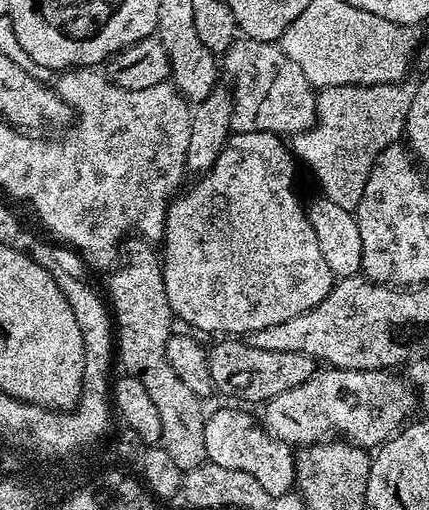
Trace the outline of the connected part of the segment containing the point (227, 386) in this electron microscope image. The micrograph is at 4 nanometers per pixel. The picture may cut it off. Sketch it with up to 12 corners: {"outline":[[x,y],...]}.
{"outline":[[237,337],[207,351],[212,386],[261,405],[303,385],[303,353]]}

